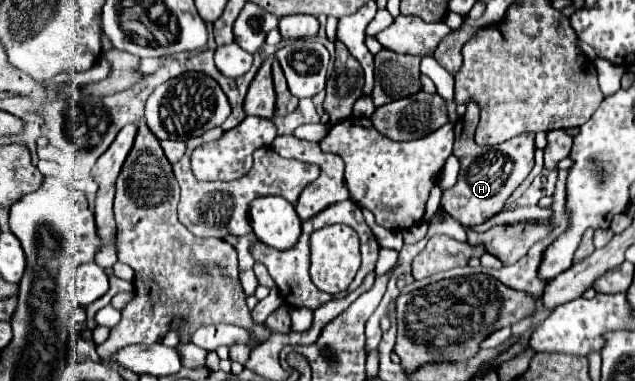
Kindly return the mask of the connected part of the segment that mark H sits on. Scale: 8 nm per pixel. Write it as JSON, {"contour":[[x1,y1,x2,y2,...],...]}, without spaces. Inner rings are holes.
{"contour":[[475,103,466,105,466,112,456,124,454,156,460,160,458,180,452,188,442,192,442,208,464,226,484,224,488,218,498,214,510,194,522,184,522,180,534,168,534,134,524,134,520,140,510,140,500,146,478,146,474,142,474,130,478,124,480,109]]}

